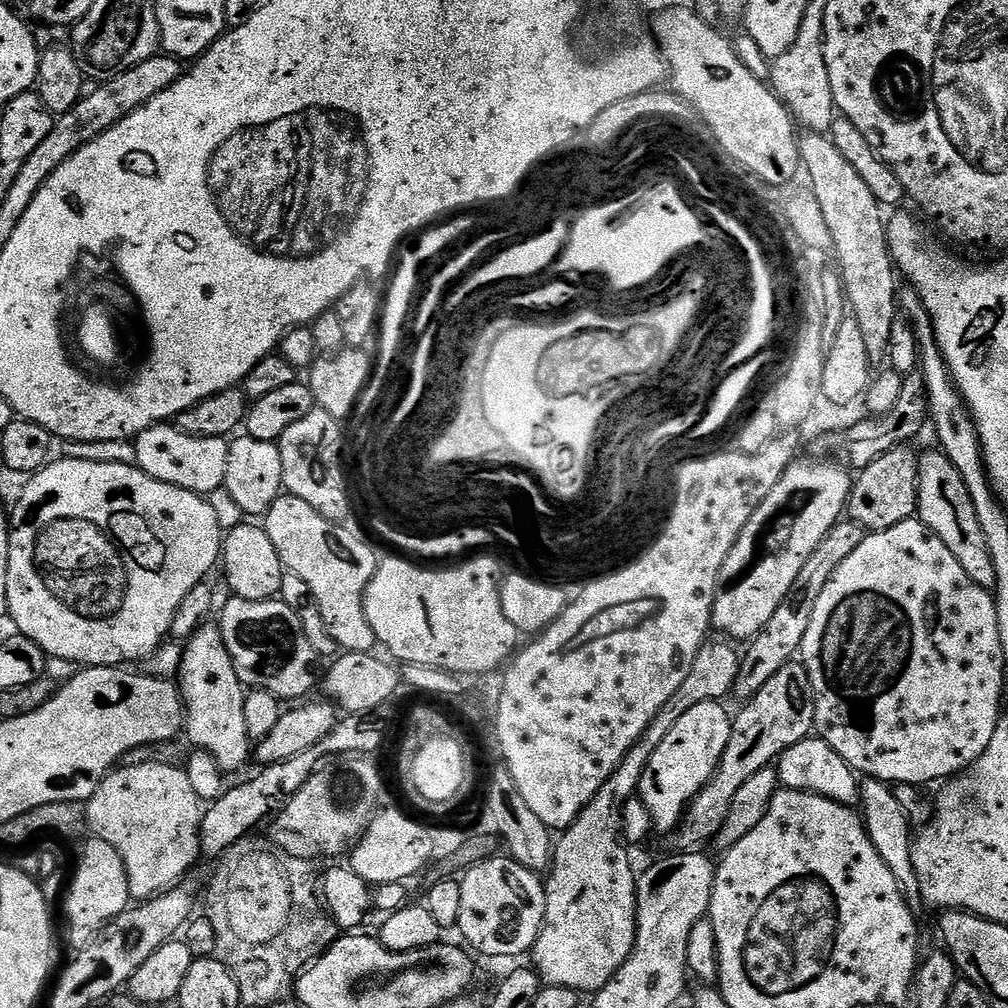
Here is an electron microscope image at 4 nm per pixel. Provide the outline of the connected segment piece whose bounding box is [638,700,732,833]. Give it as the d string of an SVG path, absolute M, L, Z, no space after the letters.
M711 700L698 702L698 706L686 710L686 714L670 726L670 734L662 738L658 750L654 750L654 756L648 760L640 778L638 798L648 811L657 833L667 833L679 825L688 805L716 769L732 733L730 712L728 716L724 706Z

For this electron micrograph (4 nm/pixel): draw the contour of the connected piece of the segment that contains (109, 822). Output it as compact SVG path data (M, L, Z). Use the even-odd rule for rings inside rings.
M134 763L124 767L109 772L95 794L86 801L86 824L95 839L109 844L120 857L129 897L143 902L173 887L184 878L179 876L186 875L196 859L201 859L199 832L202 801L194 794L194 786L190 786L190 778L183 767Z

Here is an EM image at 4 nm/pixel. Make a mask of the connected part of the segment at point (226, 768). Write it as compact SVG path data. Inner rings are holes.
M201 623L183 645L178 687L184 701L183 735L193 749L210 754L221 773L236 772L250 760L250 741L242 718L246 689L232 665L215 623Z

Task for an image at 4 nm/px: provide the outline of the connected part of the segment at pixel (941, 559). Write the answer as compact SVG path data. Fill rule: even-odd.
M919 518L903 520L898 522L898 526L865 535L854 554L850 554L850 558L843 560L832 571L830 582L826 582L822 594L818 594L814 602L810 626L806 626L806 638L802 638L800 643L798 660L810 689L810 711L815 735L826 741L857 773L885 781L892 786L923 786L922 784L932 784L935 780L944 782L971 769L982 758L986 746L990 746L990 738L1002 720L1000 694L1004 688L1002 664L1005 664L1006 657L1002 654L998 638L998 614L993 593L969 578L962 566L958 566L954 554L946 550L944 543Z

